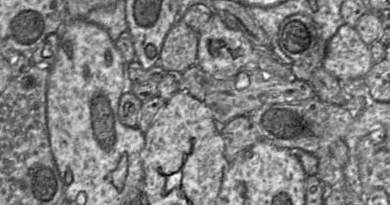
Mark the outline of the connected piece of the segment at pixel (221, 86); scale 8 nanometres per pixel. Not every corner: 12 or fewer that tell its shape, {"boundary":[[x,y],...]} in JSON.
{"boundary":[[198,64],[179,89],[226,124],[316,96],[310,82],[255,68],[219,80]]}

